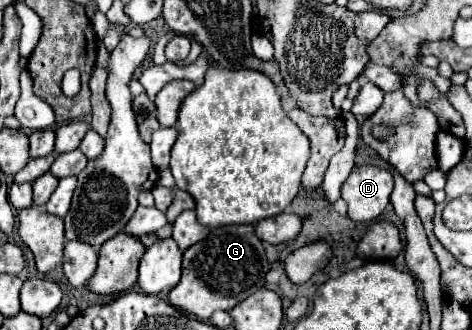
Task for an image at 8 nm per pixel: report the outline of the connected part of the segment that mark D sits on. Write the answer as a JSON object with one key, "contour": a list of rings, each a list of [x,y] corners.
{"contour":[[[363,165],[355,167],[347,177],[341,187],[341,197],[349,203],[349,217],[357,223],[365,223],[381,215],[391,191],[393,175],[387,169]]]}

